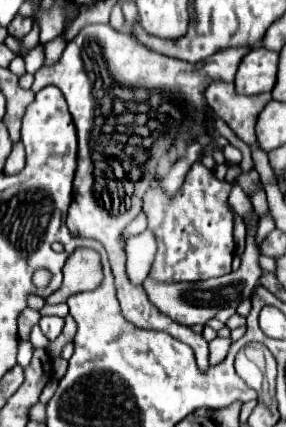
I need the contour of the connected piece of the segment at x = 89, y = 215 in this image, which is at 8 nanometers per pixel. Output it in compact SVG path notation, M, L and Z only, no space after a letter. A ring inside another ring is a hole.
M88 24L74 40L66 44L60 60L54 66L40 68L34 74L32 84L35 93L48 85L58 86L66 96L68 110L76 126L78 168L74 176L74 198L66 218L70 232L76 236L94 238L106 248L116 278L116 298L120 302L122 316L136 328L162 330L188 344L196 352L196 362L200 362L202 368L208 366L208 342L202 338L202 334L192 332L192 328L172 322L172 318L156 310L156 306L144 294L144 288L130 284L126 276L126 254L120 244L120 234L126 224L130 224L140 214L142 194L150 184L158 158L166 146L174 142L174 136L178 134L184 138L184 142L190 142L192 138L206 134L206 86L214 78L232 82L248 50L250 48L246 46L226 48L212 54L206 62L192 64L158 54L144 44L138 44L132 36L112 30L108 24ZM128 144L146 146L142 152L136 152L136 162L132 162L132 146ZM156 144L160 146L160 152L152 152L150 148Z

